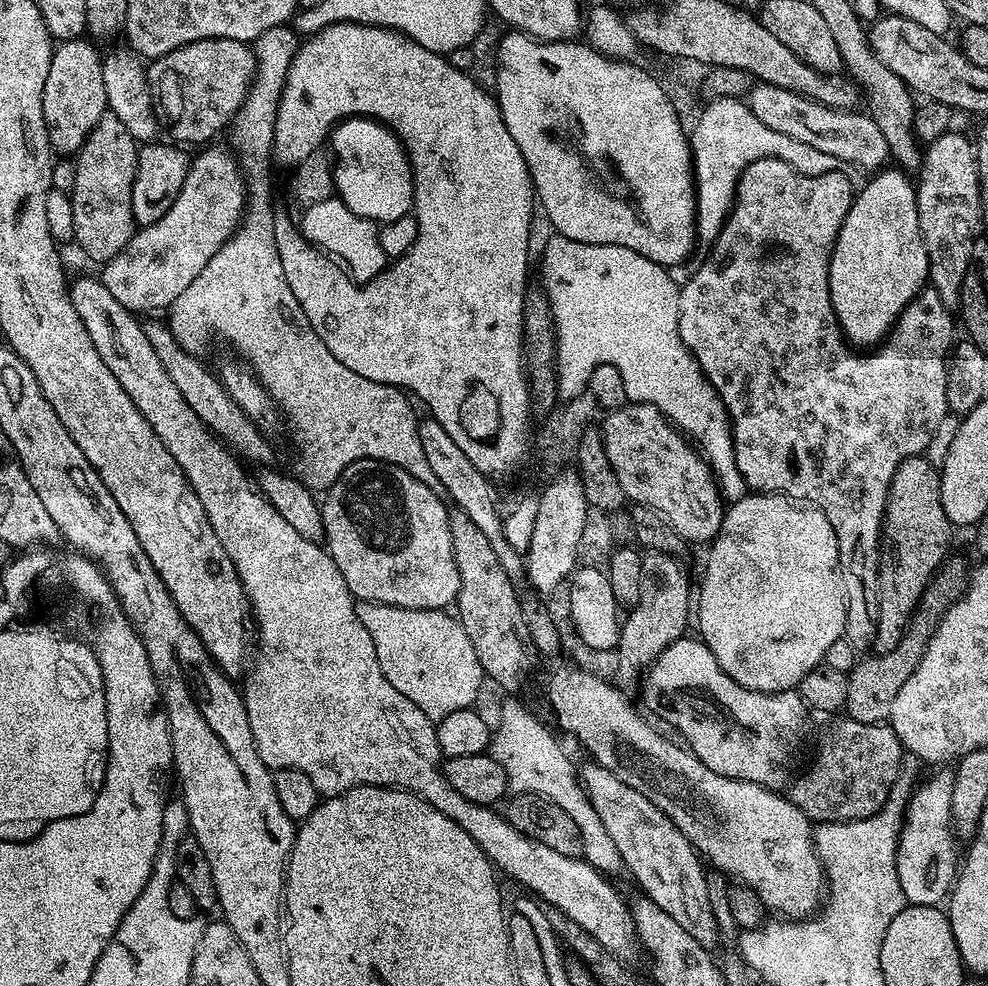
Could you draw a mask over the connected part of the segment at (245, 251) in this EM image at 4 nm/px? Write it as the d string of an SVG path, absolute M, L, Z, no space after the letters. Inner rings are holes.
M245 211L244 219L240 225L236 227L236 236L252 235L252 244L248 240L244 240L241 244L237 242L229 242L223 244L218 250L218 254L214 254L214 258L210 258L210 262L206 262L206 267L202 270L202 274L198 274L198 278L194 278L194 282L190 282L190 286L186 286L186 290L182 290L182 294L178 294L178 298L172 303L170 315L167 317L166 323L170 331L173 332L177 342L188 352L193 354L199 353L199 348L208 340L208 331L213 328L220 336L225 336L238 351L241 352L243 359L247 361L253 372L256 373L264 389L273 401L278 405L279 411L288 415L288 420L292 423L292 428L296 431L296 444L300 447L300 457L296 460L295 475L301 484L312 489L313 493L323 494L328 491L334 481L342 474L342 470L346 470L346 466L350 466L350 462L358 462L359 460L383 460L386 464L395 464L396 467L406 470L406 474L410 474L414 478L418 478L418 482L422 482L430 490L434 490L434 494L438 497L445 495L442 482L438 482L438 478L434 474L434 470L430 470L430 462L426 462L426 454L422 450L422 442L418 438L418 415L412 409L413 401L401 389L395 388L393 384L383 384L382 382L374 382L370 378L362 378L362 374L354 374L354 370L350 370L342 362L338 362L338 358L334 358L334 354L330 354L330 350L326 350L326 346L322 342L322 338L318 338L318 334L314 334L314 330L310 326L310 322L306 318L306 314L302 310L302 306L298 306L298 298L294 298L294 290L290 290L290 282L286 282L286 274L282 270L282 261L278 258L278 242L274 242L274 222L276 216L273 214L258 214L256 212ZM240 256L244 259L244 277L240 277L240 272L236 268L232 268L239 262Z

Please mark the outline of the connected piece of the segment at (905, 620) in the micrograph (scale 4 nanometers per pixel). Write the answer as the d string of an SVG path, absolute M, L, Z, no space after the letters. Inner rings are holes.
M927 455L906 458L898 470L894 470L886 498L884 523L880 525L878 634L874 634L871 646L875 655L890 654L890 650L902 642L912 616L920 607L926 586L949 555L952 532L954 526L946 518L946 510L942 510L939 471L928 461Z

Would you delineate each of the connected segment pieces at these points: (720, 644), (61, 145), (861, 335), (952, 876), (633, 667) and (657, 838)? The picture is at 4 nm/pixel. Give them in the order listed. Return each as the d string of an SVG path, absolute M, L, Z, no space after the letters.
M749 494L743 496L738 502L728 504L722 526L718 534L710 542L708 552L708 565L704 568L704 581L700 584L700 605L695 605L694 616L700 619L699 639L714 654L718 666L738 686L748 689L749 692L790 692L799 689L802 678L810 674L812 668L821 667L824 663L826 650L834 646L844 634L846 622L846 602L844 601L844 586L840 582L840 555L838 554L838 538L834 534L834 526L826 522L826 514L817 508L805 506L795 499L775 494Z
M87 39L65 40L54 49L50 71L43 87L42 108L48 124L53 151L62 156L74 156L85 144L90 130L107 111L108 95L102 80L101 53L90 51Z
M877 171L869 179L873 180L861 192L859 189L855 193L850 210L840 227L828 267L830 302L836 320L840 323L841 333L849 345L860 350L879 345L892 331L910 301L924 291L928 284L928 255L918 226L916 189L913 181L903 171L888 171Z
M948 770L937 772L940 773L930 777L928 784L911 793L900 841L896 844L896 873L909 905L939 905L939 900L943 901L951 893L958 876L958 837L953 832L951 816L953 773Z
M648 552L641 559L642 598L638 598L638 606L631 608L623 617L620 626L620 665L616 668L615 679L621 685L632 684L636 679L637 683L642 673L659 658L662 650L666 650L687 633L684 631L688 628L688 616L690 620L688 576L680 563L677 557L661 552Z
M588 762L584 769L579 769L578 775L598 818L602 818L602 826L606 826L606 834L610 834L614 846L618 846L621 865L640 883L644 891L641 893L672 915L704 948L715 949L718 929L710 906L710 880L704 877L705 865L690 841L650 798L626 786L626 782L602 765Z

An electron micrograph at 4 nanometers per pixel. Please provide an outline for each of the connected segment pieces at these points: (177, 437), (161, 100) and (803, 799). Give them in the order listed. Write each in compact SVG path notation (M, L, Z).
M80 276L76 281L73 279L68 297L74 310L78 310L78 318L82 318L82 326L86 326L86 334L90 334L90 342L94 342L94 350L98 350L98 358L106 362L110 374L118 378L118 386L130 394L134 406L138 406L146 422L150 422L154 434L162 438L162 446L166 446L166 450L174 454L174 462L182 466L182 474L186 474L189 486L194 494L198 494L198 502L202 502L202 510L206 510L206 518L210 518L214 534L218 542L222 542L222 550L230 554L230 562L234 562L238 578L244 583L244 594L251 615L252 612L256 615L256 628L260 631L256 669L247 673L248 681L242 685L258 758L262 758L264 765L273 770L302 770L302 774L314 782L324 798L343 796L351 788L361 788L363 784L398 788L420 796L434 806L434 810L446 814L446 818L462 826L462 830L474 838L476 845L503 875L505 872L510 879L529 888L533 897L566 914L566 918L582 926L582 930L591 934L614 958L632 962L642 952L636 936L633 909L629 901L624 901L616 893L615 886L608 881L611 879L605 873L583 858L558 854L558 850L542 846L542 842L519 832L501 813L499 816L492 812L496 810L491 807L468 801L450 786L441 768L442 753L436 737L436 724L429 716L422 714L422 710L418 710L418 706L414 706L406 694L398 694L398 690L386 682L386 674L382 674L382 666L378 666L378 654L374 654L374 642L356 613L357 601L346 586L338 566L334 566L332 555L317 541L302 538L302 534L298 534L298 530L294 530L294 526L290 526L290 522L286 522L286 518L282 518L282 514L270 506L259 487L253 481L252 484L248 481L243 466L239 464L241 461L199 420L187 405L186 398L182 398L181 391L166 374L161 359L146 338L141 321L126 306L122 306L118 298L114 298L114 294L106 290L103 279L97 277L96 280L92 276Z
M210 38L190 42L178 50L170 50L170 54L155 57L147 65L146 71L152 106L156 109L156 115L162 121L163 127L165 124L172 131L171 139L184 146L189 146L188 144L204 146L215 141L212 139L223 128L225 131L231 125L236 112L243 106L252 81L256 79L256 53L243 40Z
M841 718L829 730L812 769L801 780L793 779L786 795L808 820L816 824L865 820L879 812L888 801L892 786L899 777L896 775L900 772L900 759L905 756L896 732L887 723L863 724Z

